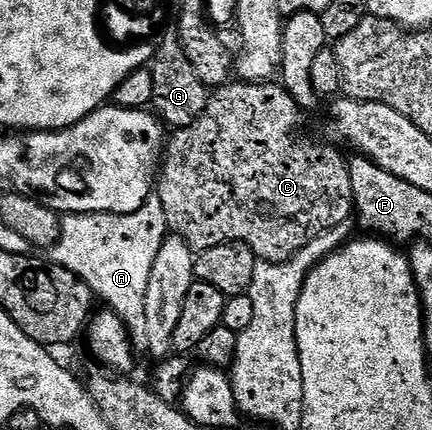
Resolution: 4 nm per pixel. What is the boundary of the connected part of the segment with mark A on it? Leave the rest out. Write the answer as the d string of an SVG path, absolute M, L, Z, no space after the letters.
M67 214L62 218L62 230L59 232L58 242L52 248L53 253L58 253L52 259L53 265L63 266L74 273L74 277L90 284L90 290L99 299L102 298L107 307L114 313L123 316L138 314L138 318L125 319L126 329L135 339L142 340L146 337L146 319L142 317L146 312L146 293L148 280L152 276L154 256L158 252L160 238L150 234L109 234L114 230L115 219L109 214Z

